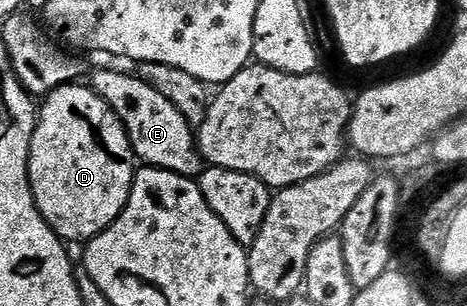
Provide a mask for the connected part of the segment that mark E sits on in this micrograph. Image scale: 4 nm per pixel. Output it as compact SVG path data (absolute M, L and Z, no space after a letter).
M108 69L95 72L91 86L97 96L107 101L107 105L119 117L129 135L134 156L144 166L167 169L171 173L190 177L200 176L203 160L197 150L194 124L186 121L183 113L179 113L179 109L175 109L167 97L155 93L151 84L139 81L134 75L115 73Z

